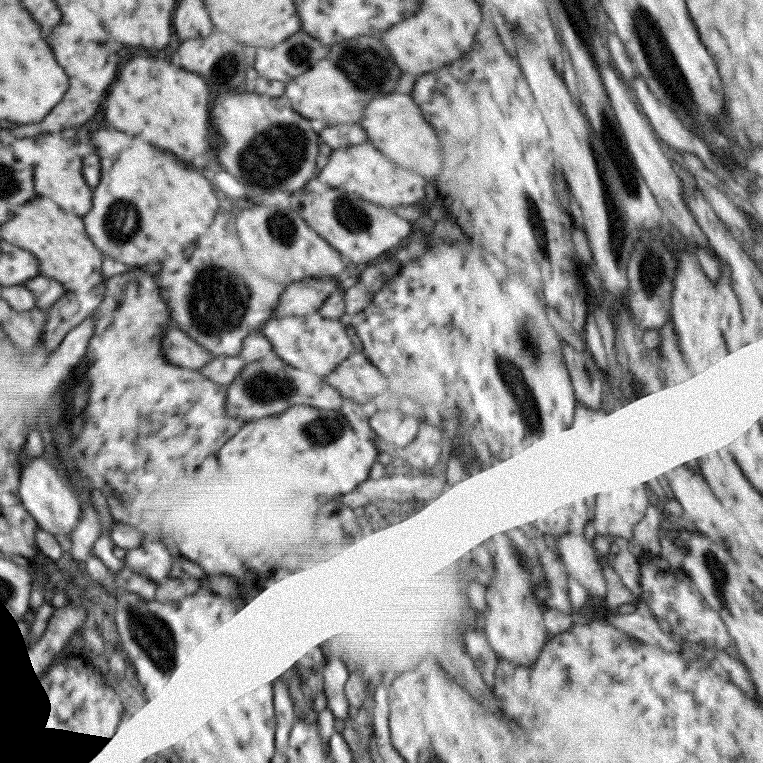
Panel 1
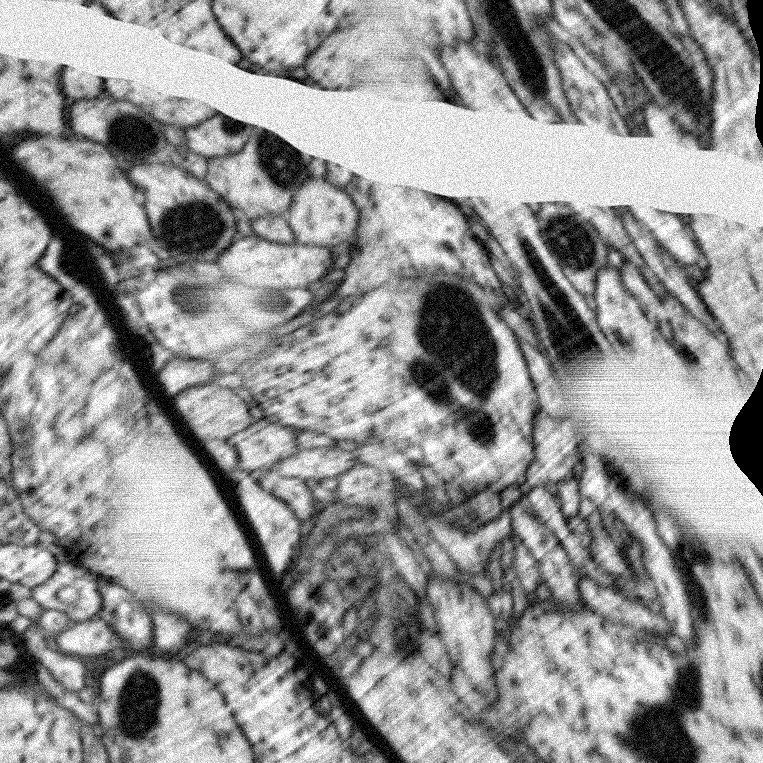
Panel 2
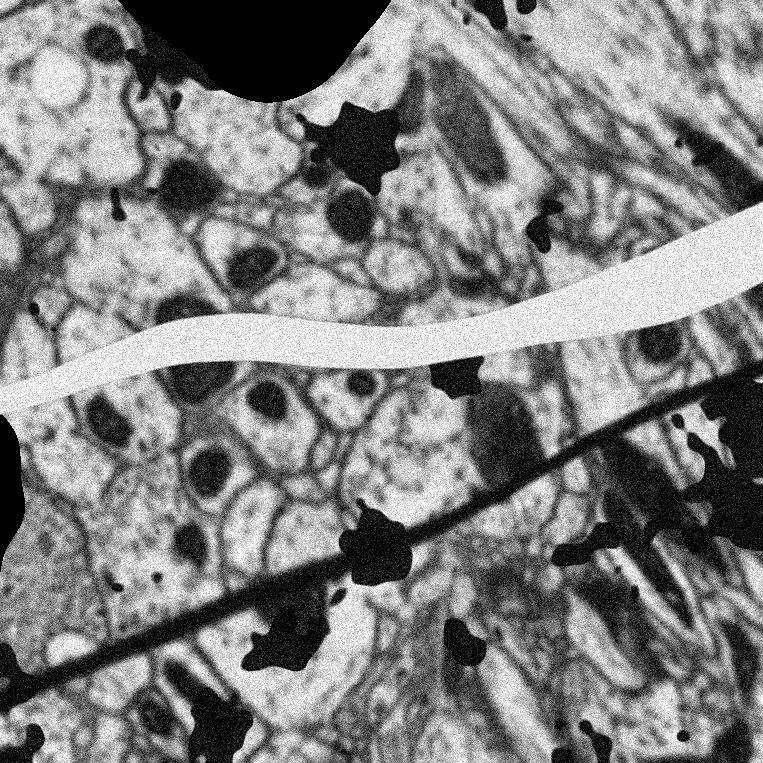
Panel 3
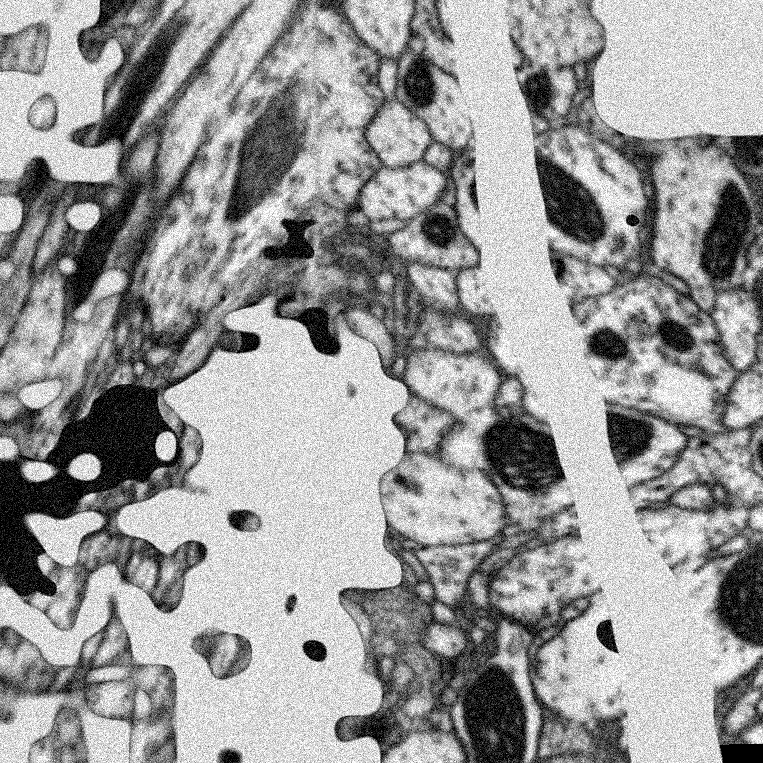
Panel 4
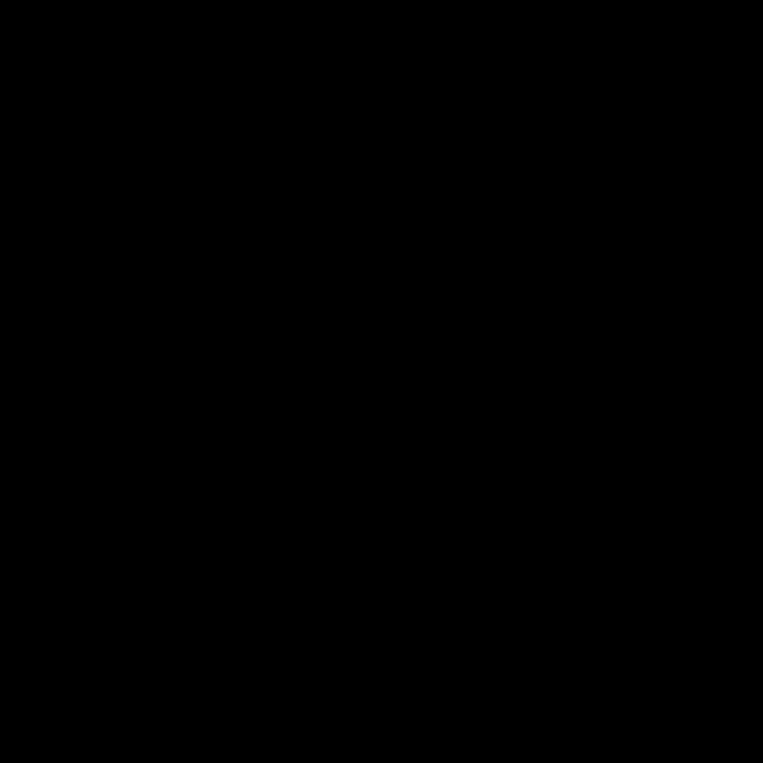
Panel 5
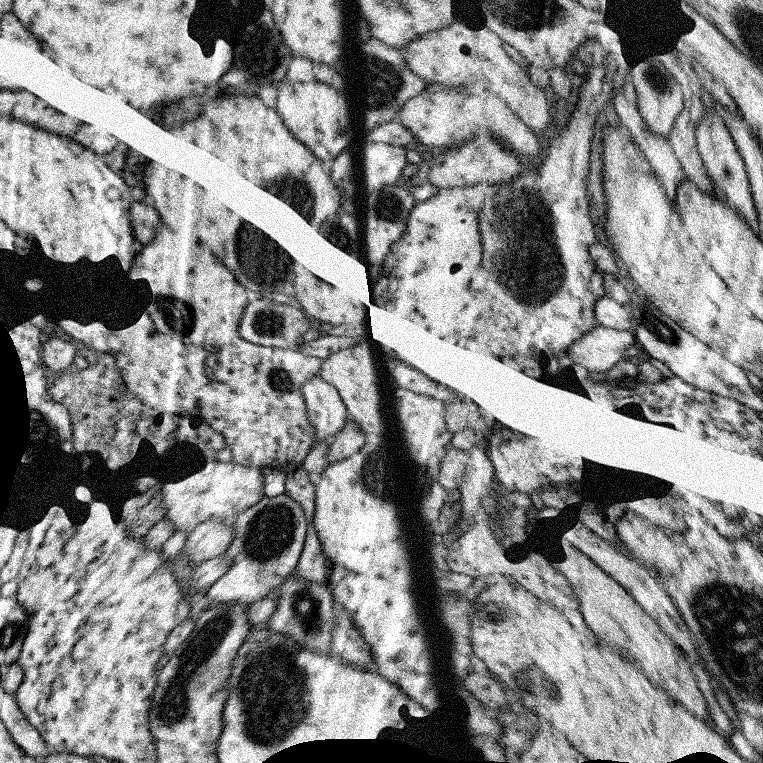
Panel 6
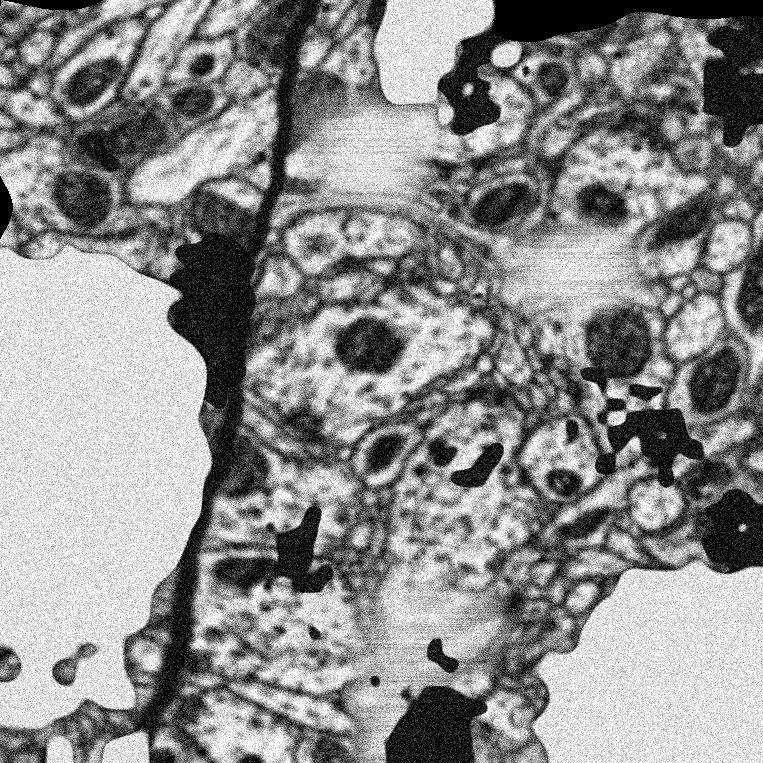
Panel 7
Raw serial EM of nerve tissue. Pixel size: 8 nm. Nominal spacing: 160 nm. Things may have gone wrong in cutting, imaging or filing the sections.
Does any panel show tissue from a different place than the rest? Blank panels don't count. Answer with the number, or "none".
7

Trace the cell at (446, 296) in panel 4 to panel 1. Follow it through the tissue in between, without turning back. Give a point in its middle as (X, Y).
(303, 298)

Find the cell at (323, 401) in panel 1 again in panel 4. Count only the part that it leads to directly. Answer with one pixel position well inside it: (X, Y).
(546, 470)

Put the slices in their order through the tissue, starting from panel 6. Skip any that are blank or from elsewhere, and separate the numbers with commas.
6, 3, 2, 1, 4

